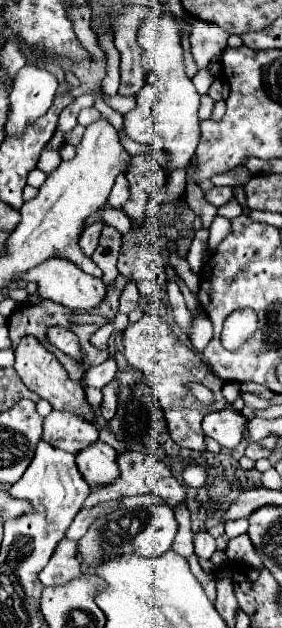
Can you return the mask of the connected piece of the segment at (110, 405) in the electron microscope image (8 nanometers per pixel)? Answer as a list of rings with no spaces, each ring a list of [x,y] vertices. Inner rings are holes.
[[[113,378],[109,384],[103,386],[103,404],[101,404],[101,410],[103,410],[103,418],[105,420],[111,420],[113,414],[117,412],[117,378]]]

